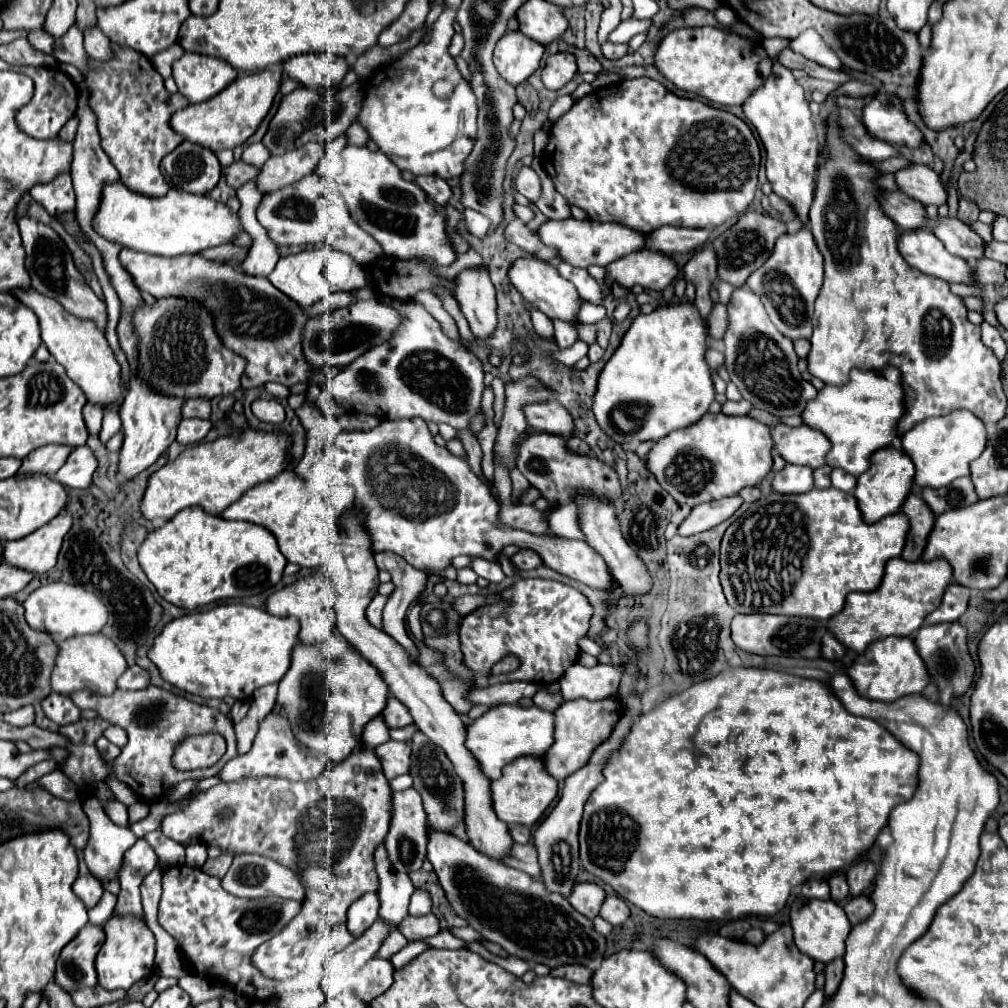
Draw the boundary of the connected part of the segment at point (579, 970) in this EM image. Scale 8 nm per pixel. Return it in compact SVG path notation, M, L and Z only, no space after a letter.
M561 965L561 967L551 969L551 975L553 977L565 977L565 979L575 981L575 983L589 983L593 973L583 965Z

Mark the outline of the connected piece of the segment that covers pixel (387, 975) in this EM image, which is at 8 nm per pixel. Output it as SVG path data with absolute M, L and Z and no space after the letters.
M373 957L371 961L367 961L367 965L363 965L363 969L359 969L355 991L357 991L361 1001L369 1003L371 999L375 999L383 991L387 991L387 987L391 983L393 983L393 965L391 965L391 961Z

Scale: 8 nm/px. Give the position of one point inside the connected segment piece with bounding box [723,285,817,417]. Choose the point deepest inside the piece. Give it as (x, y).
(762, 363)

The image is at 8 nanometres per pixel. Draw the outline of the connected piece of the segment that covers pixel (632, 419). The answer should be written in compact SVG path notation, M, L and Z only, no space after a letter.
M693 303L657 305L649 315L637 315L619 349L599 375L593 413L599 427L617 443L657 441L703 417L715 399L711 367L705 361L707 327Z

